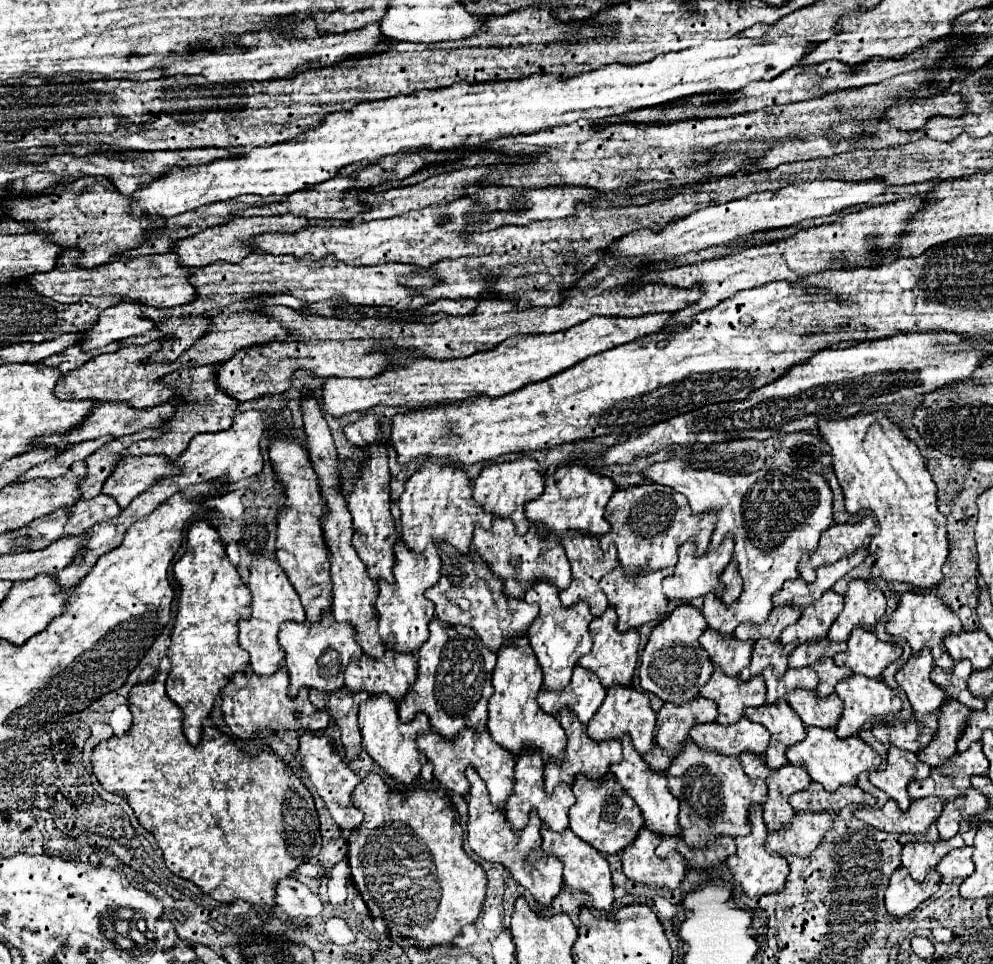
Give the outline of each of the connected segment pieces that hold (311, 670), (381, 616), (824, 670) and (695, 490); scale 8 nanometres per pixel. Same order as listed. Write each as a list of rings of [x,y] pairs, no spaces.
[[[328,612],[322,622],[318,624],[296,624],[288,622],[280,626],[278,632],[280,646],[286,652],[286,668],[290,674],[290,698],[294,700],[300,692],[300,688],[316,688],[320,692],[338,692],[344,686],[344,670],[350,664],[350,660],[358,660],[362,650],[356,644],[352,636],[352,628],[348,624],[340,624],[332,620],[332,614]]]
[[[404,544],[394,546],[396,564],[394,564],[394,584],[380,582],[380,594],[376,600],[378,610],[378,634],[382,638],[382,644],[388,650],[414,654],[420,650],[420,646],[428,640],[428,624],[434,618],[434,604],[424,596],[428,588],[432,588],[440,578],[440,556],[436,548],[428,548],[424,556],[412,556]]]
[[[820,660],[820,662],[816,662],[812,668],[816,670],[816,674],[818,674],[818,678],[820,678],[820,684],[818,684],[818,688],[816,688],[816,696],[818,696],[818,698],[830,696],[830,694],[834,692],[834,686],[836,686],[840,680],[844,680],[844,678],[848,678],[848,676],[852,674],[850,668],[846,668],[846,666],[836,666],[834,660]]]
[[[672,458],[672,460],[652,464],[650,468],[644,470],[644,476],[656,484],[670,486],[676,492],[684,494],[688,498],[694,514],[706,514],[706,512],[716,514],[716,528],[712,532],[708,552],[716,550],[726,536],[734,540],[732,562],[738,564],[738,572],[744,580],[744,592],[740,594],[738,602],[732,606],[724,606],[724,602],[718,600],[716,596],[706,596],[704,606],[702,606],[702,614],[708,622],[708,628],[718,632],[720,636],[732,636],[732,632],[740,624],[762,626],[772,610],[772,600],[770,600],[772,594],[786,580],[794,580],[800,576],[800,572],[798,572],[800,558],[806,552],[812,554],[818,548],[820,534],[832,526],[832,490],[824,482],[822,476],[810,474],[806,470],[794,470],[790,466],[782,466],[776,470],[758,470],[754,474],[744,474],[744,476],[742,474],[728,476],[728,474],[718,474],[712,470],[694,470],[684,460]]]

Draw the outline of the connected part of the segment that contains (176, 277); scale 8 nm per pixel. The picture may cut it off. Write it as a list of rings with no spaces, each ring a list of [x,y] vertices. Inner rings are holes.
[[[168,252],[168,254],[136,256],[136,258],[122,256],[120,260],[102,264],[100,268],[82,268],[78,264],[58,264],[48,274],[30,276],[28,282],[38,294],[50,296],[52,300],[64,302],[64,304],[78,302],[82,296],[118,294],[124,300],[140,300],[154,308],[172,308],[172,306],[182,306],[196,300],[194,286],[188,282],[192,272],[194,272],[192,268],[180,264],[176,252]]]

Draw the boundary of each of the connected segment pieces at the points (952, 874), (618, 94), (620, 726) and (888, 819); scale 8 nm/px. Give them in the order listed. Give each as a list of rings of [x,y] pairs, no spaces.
[[[972,846],[952,850],[948,856],[944,856],[944,860],[940,860],[938,874],[948,876],[948,878],[962,878],[962,880],[968,878],[974,872],[972,852],[974,852]]]
[[[726,38],[726,40],[710,40],[702,46],[680,50],[680,52],[666,52],[658,54],[654,60],[634,66],[624,64],[610,64],[600,70],[592,70],[574,78],[558,80],[552,74],[532,74],[522,80],[506,80],[506,82],[480,82],[480,84],[468,84],[468,82],[456,82],[448,88],[438,90],[420,90],[410,96],[394,96],[386,100],[376,102],[360,102],[352,110],[342,110],[338,114],[326,116],[320,128],[308,130],[304,134],[298,134],[292,140],[278,142],[266,148],[254,148],[248,154],[242,154],[238,158],[222,158],[214,160],[204,166],[190,166],[190,168],[172,168],[166,176],[152,180],[148,186],[144,186],[134,200],[138,206],[134,208],[134,214],[148,214],[148,216],[162,216],[172,218],[178,214],[184,214],[188,210],[196,210],[204,204],[212,202],[224,202],[232,200],[240,194],[258,194],[258,196],[270,196],[270,194],[292,194],[298,190],[304,190],[308,186],[326,182],[338,172],[356,162],[376,162],[384,156],[398,154],[398,152],[418,152],[418,150],[450,150],[450,148],[466,148],[466,146],[478,146],[486,144],[498,138],[506,136],[518,136],[518,134],[534,134],[552,126],[560,124],[572,124],[580,118],[584,120],[600,120],[614,114],[624,114],[628,110],[644,108],[644,106],[656,106],[664,104],[682,96],[702,94],[702,92],[732,92],[748,86],[750,82],[758,80],[772,80],[784,70],[800,64],[800,60],[806,54],[806,46],[810,46],[810,40],[804,38],[780,38],[780,40],[748,40],[748,38]]]
[[[610,688],[606,694],[600,712],[590,720],[588,736],[596,742],[604,740],[622,740],[624,736],[632,738],[632,744],[640,756],[648,754],[654,748],[654,732],[656,732],[656,714],[650,708],[650,700],[646,694],[636,692],[634,688]]]
[[[928,796],[924,800],[912,802],[908,812],[900,812],[898,804],[894,800],[888,800],[878,810],[858,808],[854,814],[862,822],[888,834],[926,834],[930,824],[940,818],[942,806],[944,804],[940,804],[936,796]]]

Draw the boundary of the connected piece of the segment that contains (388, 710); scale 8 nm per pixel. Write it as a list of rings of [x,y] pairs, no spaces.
[[[368,698],[360,706],[358,726],[362,732],[362,744],[364,750],[370,754],[370,758],[394,780],[400,784],[410,784],[420,776],[420,768],[426,764],[426,756],[416,748],[416,738],[424,732],[428,732],[428,716],[416,716],[412,724],[402,724],[396,716],[396,704],[392,700],[372,700]]]

